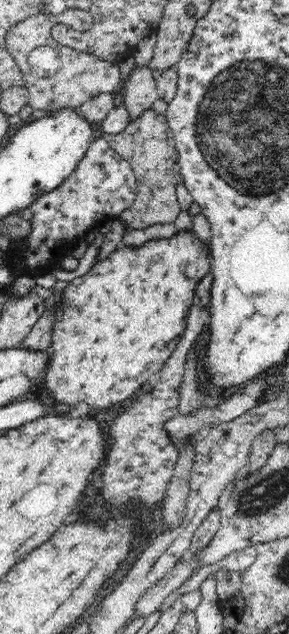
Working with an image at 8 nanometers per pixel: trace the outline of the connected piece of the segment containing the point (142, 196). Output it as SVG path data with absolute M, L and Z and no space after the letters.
M147 110L134 122L129 122L121 133L105 133L102 137L131 164L138 185L131 207L122 211L117 220L130 230L147 229L156 223L173 223L180 212L176 189L182 181L179 167L173 161L176 143L166 116Z

